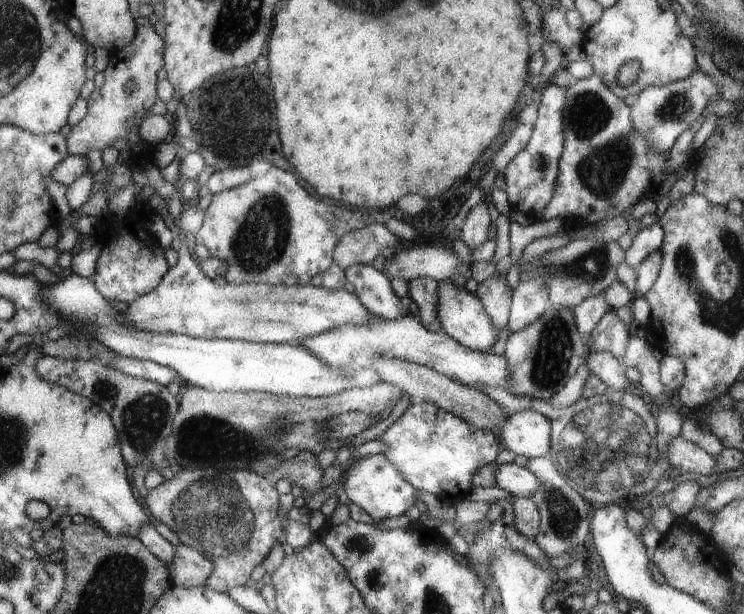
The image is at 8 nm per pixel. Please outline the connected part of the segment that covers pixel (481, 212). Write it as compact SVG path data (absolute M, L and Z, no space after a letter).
M487 201L478 202L469 210L465 220L462 221L460 239L471 251L477 248L479 244L483 244L485 240L488 240L487 232L489 232L492 221L487 211L489 205Z

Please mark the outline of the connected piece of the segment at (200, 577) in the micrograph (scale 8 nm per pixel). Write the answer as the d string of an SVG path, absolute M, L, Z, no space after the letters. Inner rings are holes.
M181 543L176 546L176 555L169 564L169 568L173 584L191 588L205 585L215 566L212 559L201 554L196 548Z

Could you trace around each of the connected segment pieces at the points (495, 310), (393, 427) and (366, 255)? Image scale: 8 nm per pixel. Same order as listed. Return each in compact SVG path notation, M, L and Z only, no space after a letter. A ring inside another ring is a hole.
M496 272L478 283L473 293L483 305L485 314L497 330L501 330L507 324L511 293L505 286L505 275L497 276Z
M413 401L403 414L396 418L396 420L377 438L385 445L385 450L383 450L383 456L397 469L397 472L401 473L401 476L415 489L421 490L421 492L429 492L429 494L435 494L441 498L447 498L448 496L455 494L455 490L468 490L472 487L470 478L472 472L475 472L479 467L488 465L495 460L495 456L500 452L501 446L500 442L491 431L483 431L481 429L475 429L472 431L470 426L462 419L453 416L450 412L444 411L443 409L437 408L434 404L426 403L423 401Z
M371 221L341 236L332 250L333 263L343 270L354 264L369 265L385 247L396 250L401 245L395 242L395 236L388 229Z

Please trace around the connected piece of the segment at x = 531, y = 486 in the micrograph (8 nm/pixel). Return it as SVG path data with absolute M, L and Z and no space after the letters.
M514 463L497 465L494 472L495 486L514 497L529 497L537 490L539 481L527 467Z

